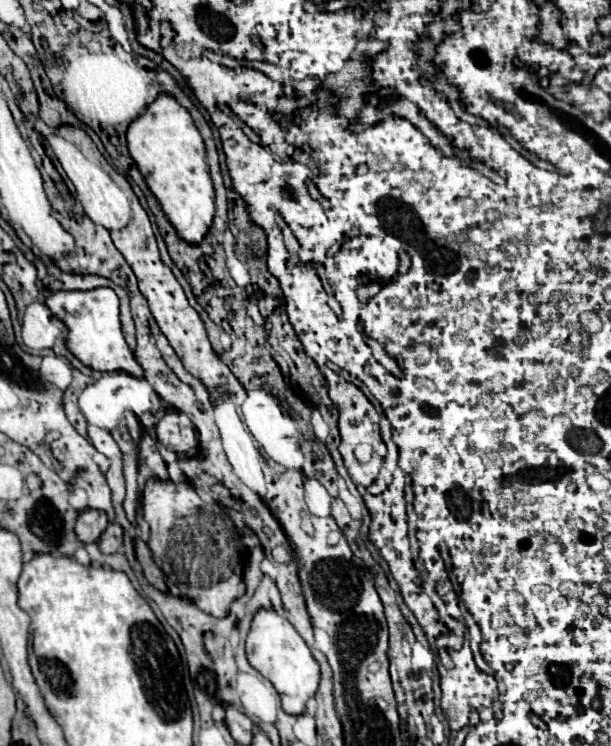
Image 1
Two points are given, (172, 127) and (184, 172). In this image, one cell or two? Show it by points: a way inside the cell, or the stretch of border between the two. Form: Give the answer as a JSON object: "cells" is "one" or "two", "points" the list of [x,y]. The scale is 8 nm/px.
{"cells":"one","points":[[177,150]]}

